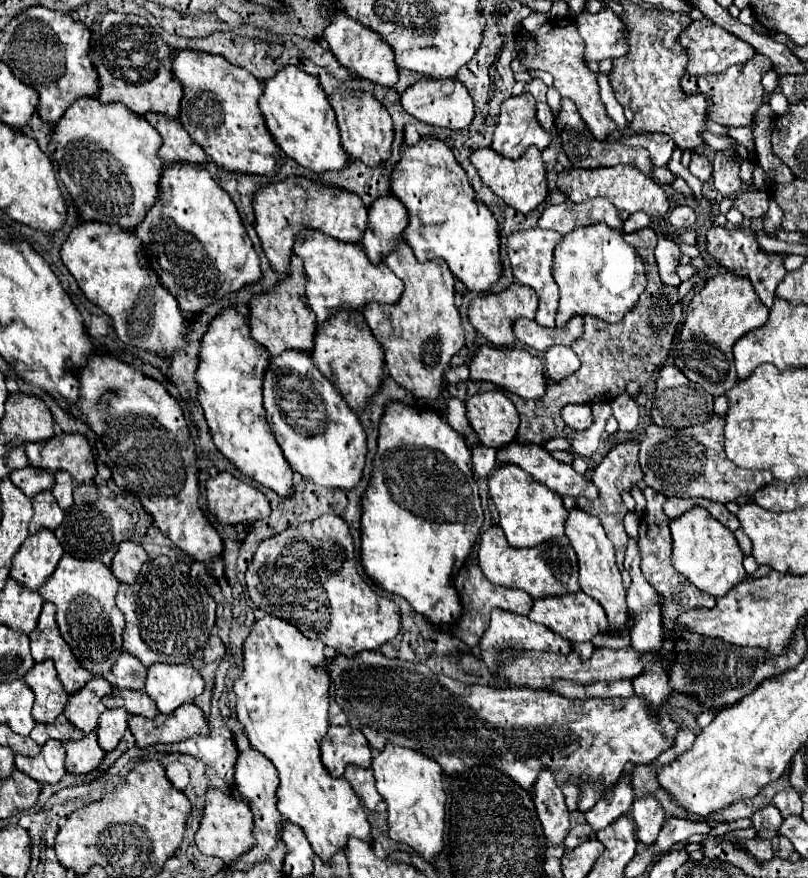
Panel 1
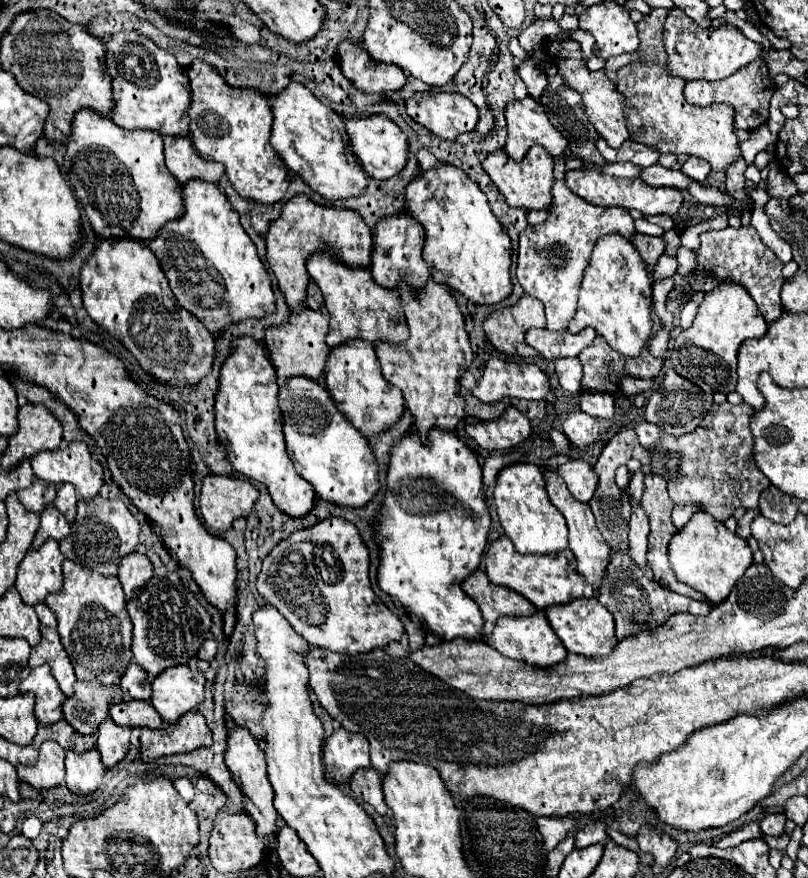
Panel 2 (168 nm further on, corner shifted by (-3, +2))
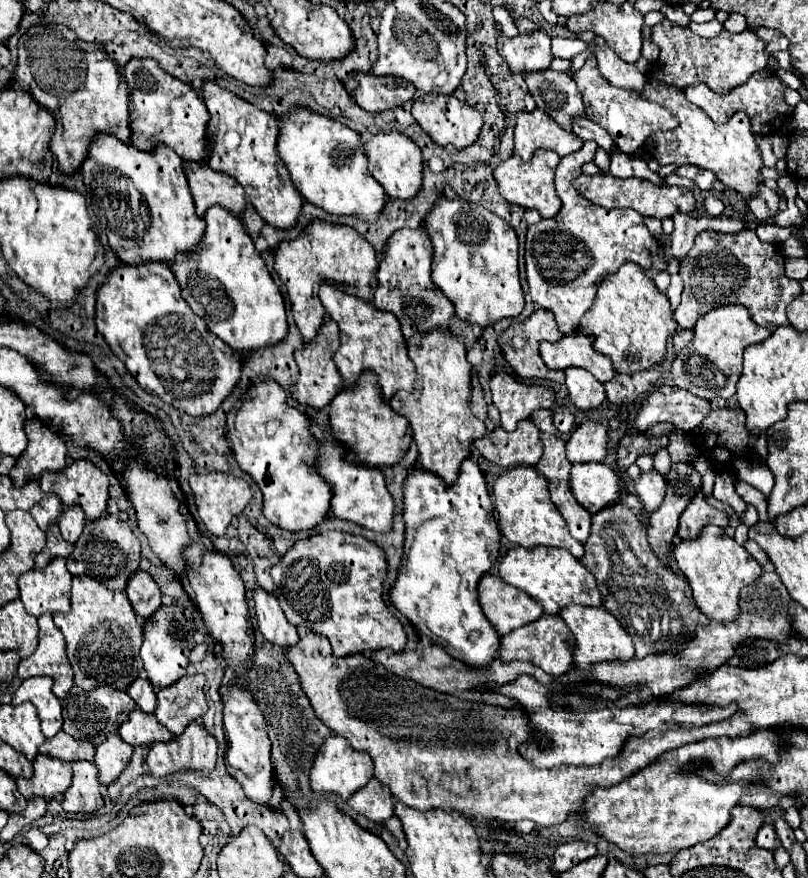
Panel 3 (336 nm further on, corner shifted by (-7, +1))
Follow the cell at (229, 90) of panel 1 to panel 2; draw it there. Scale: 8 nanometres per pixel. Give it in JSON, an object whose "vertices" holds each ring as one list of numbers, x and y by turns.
{"vertices":[[196,60,186,74,192,88,190,136,198,154,224,164,228,180,242,198,258,204,280,202,288,190,290,176,288,168,270,146,272,110,268,98,254,90,230,88,210,64,200,60]]}

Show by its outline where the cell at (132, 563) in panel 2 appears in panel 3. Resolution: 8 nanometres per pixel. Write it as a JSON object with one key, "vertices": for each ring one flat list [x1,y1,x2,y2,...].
{"vertices":[[138,569,138,573,134,573,134,577,130,577,126,585,126,595,136,613,140,613,142,617,150,617,160,605,162,591,148,571]]}

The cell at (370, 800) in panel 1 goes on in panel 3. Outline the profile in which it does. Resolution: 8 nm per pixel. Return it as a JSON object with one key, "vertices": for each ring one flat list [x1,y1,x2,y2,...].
{"vertices":[[370,779,362,789,358,789,358,793,352,793,348,803,376,823,394,815,394,797,390,797,390,789,386,789,378,779]]}

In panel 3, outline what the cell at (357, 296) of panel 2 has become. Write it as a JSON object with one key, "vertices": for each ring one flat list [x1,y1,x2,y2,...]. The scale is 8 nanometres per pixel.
{"vertices":[[326,281,320,285,320,301,326,313,338,323,340,329,340,347,334,353,334,363,342,373,346,385,354,385,358,375,370,369,378,373,386,399,390,399,400,389,412,391,416,381,416,369,406,353,406,339,402,337,398,319,392,317,392,313,380,311,374,303,348,295,342,289,338,289,334,283,326,283]]}

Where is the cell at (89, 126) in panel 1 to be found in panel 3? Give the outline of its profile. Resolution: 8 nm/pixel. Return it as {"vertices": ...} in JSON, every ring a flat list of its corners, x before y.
{"vertices":[[98,133,90,143,80,167,86,185,86,203,98,217,112,251,128,265,148,261,172,261,176,253,190,251,204,235,204,219,194,213,182,159,174,149,156,145,150,151,134,149,128,141,118,141]]}

